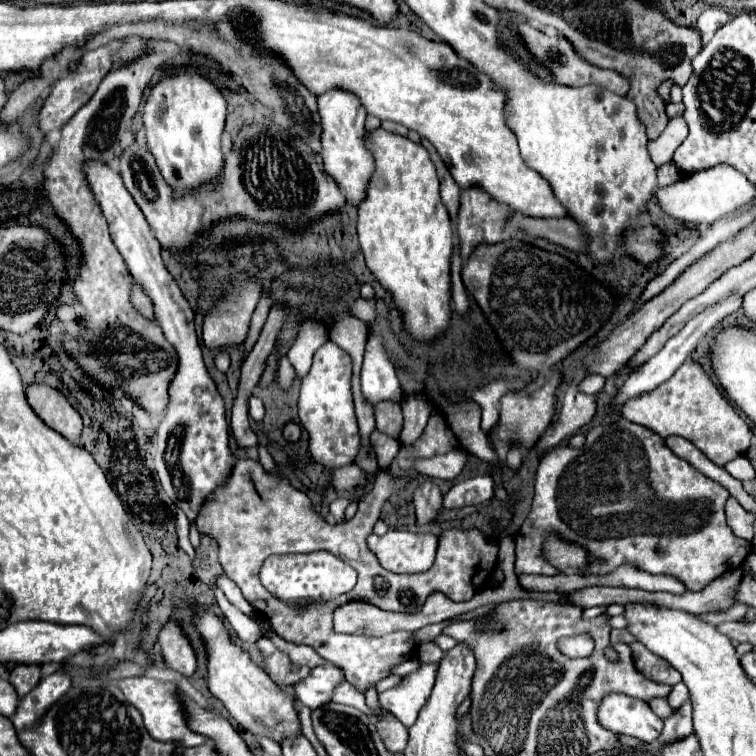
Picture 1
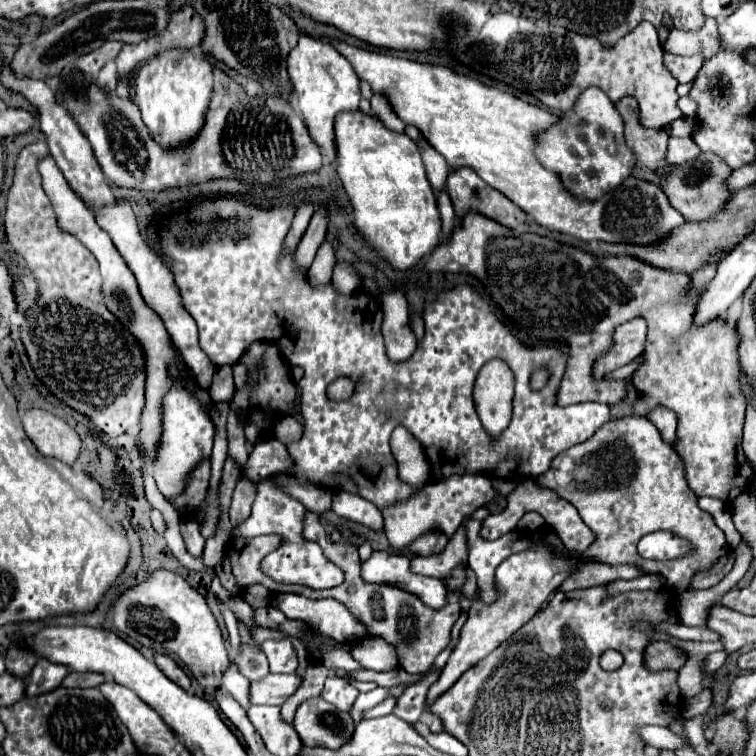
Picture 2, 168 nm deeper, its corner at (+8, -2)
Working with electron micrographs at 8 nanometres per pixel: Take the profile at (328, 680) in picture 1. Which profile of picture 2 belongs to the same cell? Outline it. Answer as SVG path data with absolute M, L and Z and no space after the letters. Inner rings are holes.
M268 674L262 680L250 682L250 704L282 706L296 692L300 680L296 674Z

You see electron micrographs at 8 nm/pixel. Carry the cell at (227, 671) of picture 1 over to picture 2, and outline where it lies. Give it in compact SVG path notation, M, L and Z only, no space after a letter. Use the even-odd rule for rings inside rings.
M164 568L150 572L140 584L120 594L114 602L114 626L154 652L174 652L208 692L220 686L222 674L230 664L222 632L204 596L182 576Z

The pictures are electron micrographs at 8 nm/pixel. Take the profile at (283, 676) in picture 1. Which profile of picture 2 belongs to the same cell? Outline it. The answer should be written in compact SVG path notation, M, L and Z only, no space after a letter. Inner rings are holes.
M290 638L282 640L266 640L262 644L262 650L270 662L270 672L280 672L280 670L296 670L298 668L298 658L292 646Z

